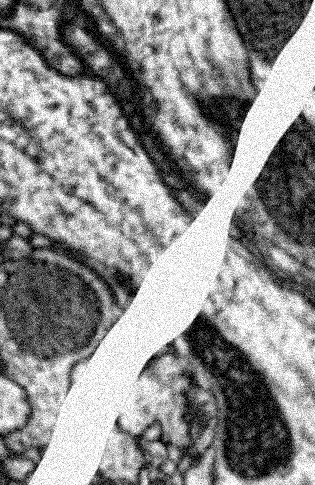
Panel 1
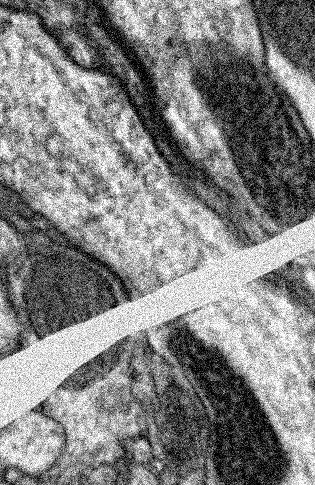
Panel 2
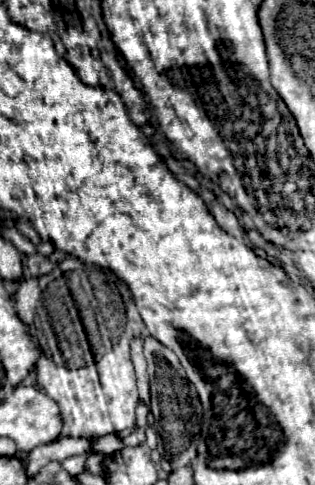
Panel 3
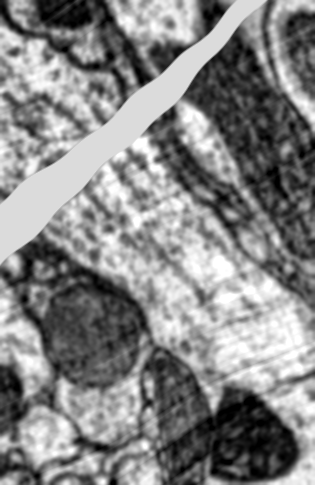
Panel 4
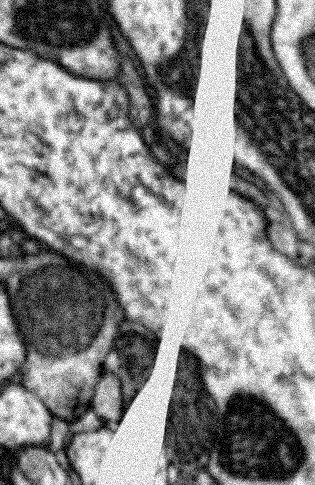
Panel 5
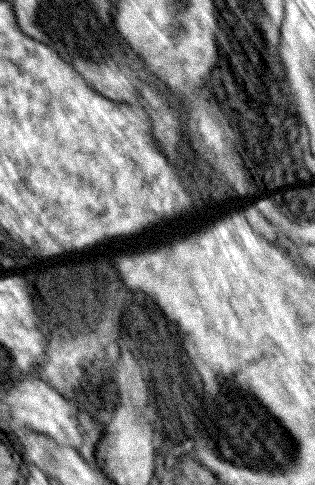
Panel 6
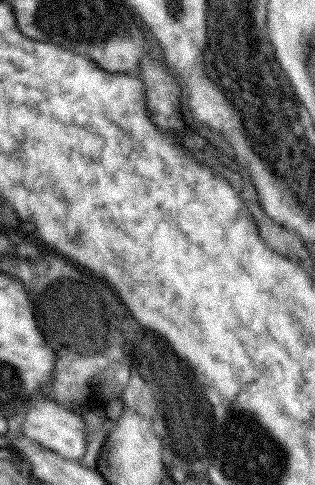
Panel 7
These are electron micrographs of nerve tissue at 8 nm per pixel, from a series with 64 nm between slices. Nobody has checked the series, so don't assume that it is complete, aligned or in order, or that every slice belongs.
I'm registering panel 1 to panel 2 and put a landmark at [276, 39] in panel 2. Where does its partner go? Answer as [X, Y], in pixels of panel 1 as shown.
[261, 47]

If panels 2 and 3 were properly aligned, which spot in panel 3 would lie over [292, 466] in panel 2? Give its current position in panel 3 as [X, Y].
[285, 436]

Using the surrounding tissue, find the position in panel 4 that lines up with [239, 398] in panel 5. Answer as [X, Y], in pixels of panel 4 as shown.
[235, 404]

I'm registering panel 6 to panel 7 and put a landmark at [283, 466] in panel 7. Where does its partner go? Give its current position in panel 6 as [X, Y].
[296, 456]

